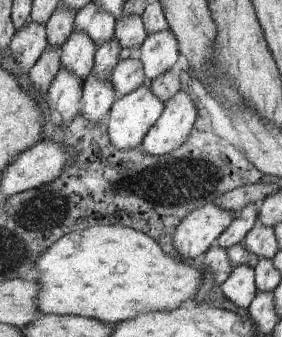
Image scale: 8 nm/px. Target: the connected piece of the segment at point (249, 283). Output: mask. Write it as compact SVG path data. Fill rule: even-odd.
M240 264L233 267L232 274L220 285L224 296L238 308L249 308L258 292L255 282L255 268Z

